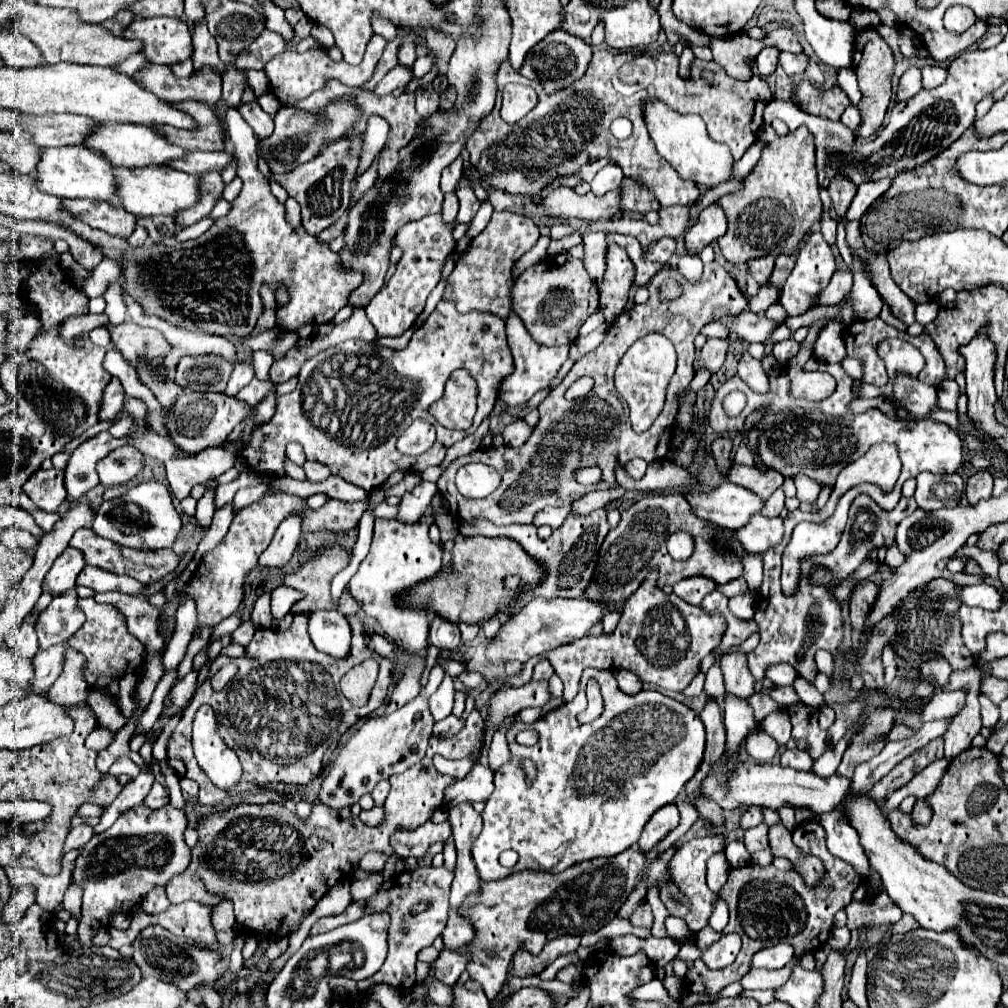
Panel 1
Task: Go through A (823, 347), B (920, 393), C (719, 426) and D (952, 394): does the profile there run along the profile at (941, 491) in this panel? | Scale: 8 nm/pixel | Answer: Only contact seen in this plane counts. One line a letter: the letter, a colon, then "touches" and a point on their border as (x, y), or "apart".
A: apart
B: apart
C: touches (936, 473)
D: apart

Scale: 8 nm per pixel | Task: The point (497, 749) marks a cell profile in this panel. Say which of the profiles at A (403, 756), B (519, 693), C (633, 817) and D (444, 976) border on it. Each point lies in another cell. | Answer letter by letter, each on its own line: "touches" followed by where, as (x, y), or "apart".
A: apart
B: touches (502, 722)
C: touches (507, 746)
D: apart

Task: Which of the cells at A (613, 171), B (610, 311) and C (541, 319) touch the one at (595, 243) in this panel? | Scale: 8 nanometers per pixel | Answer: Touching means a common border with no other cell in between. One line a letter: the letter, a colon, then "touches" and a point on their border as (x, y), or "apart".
A: apart
B: touches (605, 263)
C: touches (588, 273)

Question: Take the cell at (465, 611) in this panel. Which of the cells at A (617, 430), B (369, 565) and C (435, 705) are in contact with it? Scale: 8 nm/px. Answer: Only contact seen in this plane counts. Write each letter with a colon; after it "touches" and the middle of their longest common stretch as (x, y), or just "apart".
A: touches (453, 518)
B: touches (413, 587)
C: apart

